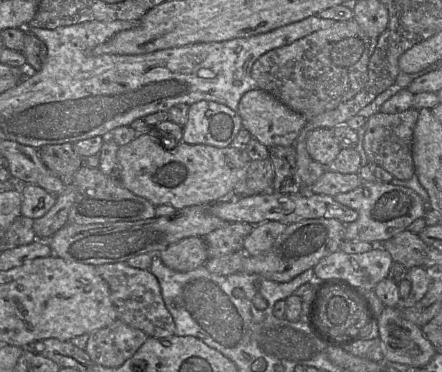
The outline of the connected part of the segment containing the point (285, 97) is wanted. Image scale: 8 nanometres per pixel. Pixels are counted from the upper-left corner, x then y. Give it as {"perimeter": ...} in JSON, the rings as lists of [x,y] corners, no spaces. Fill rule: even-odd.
{"perimeter":[[[355,20],[336,21],[330,28],[264,53],[252,65],[251,76],[260,90],[309,120],[335,109],[364,88],[370,44],[371,38]]]}

